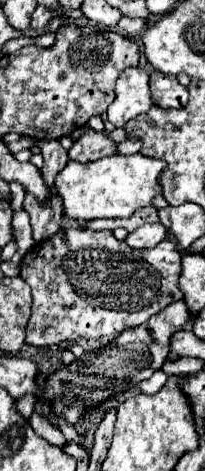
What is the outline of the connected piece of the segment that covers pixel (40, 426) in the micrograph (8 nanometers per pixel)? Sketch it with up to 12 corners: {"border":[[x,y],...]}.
{"border":[[32,413],[28,419],[40,437],[58,447],[66,443],[52,423]]}

